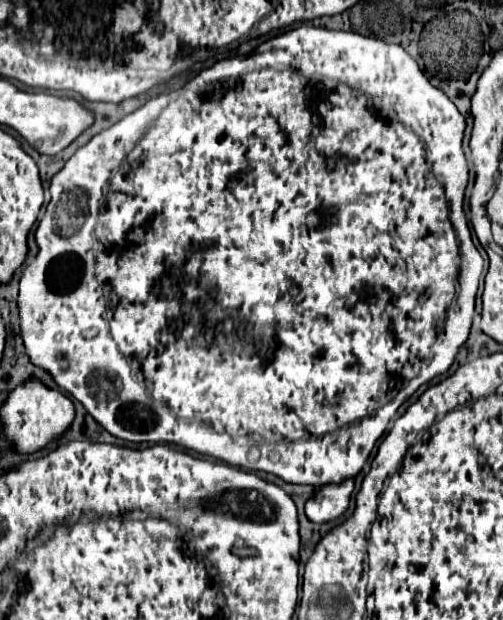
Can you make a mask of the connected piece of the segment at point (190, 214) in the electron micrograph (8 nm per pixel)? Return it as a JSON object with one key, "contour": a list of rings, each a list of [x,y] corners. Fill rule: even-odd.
{"contour":[[[299,26],[293,30],[275,36],[268,41],[262,43],[259,48],[255,48],[251,54],[243,56],[235,56],[217,62],[211,67],[205,68],[190,79],[181,90],[172,91],[162,94],[151,99],[141,106],[139,110],[127,114],[125,118],[121,118],[117,124],[113,124],[111,128],[99,132],[97,136],[93,136],[85,146],[81,146],[67,162],[65,166],[51,178],[51,202],[47,204],[45,216],[39,222],[39,228],[35,232],[35,240],[39,246],[39,252],[35,256],[35,260],[23,270],[23,276],[19,280],[19,316],[21,316],[21,334],[25,334],[25,350],[29,360],[43,368],[45,372],[51,374],[51,378],[55,380],[55,384],[63,390],[67,390],[73,398],[77,398],[83,408],[115,438],[127,440],[127,442],[153,442],[153,444],[175,444],[187,450],[193,450],[197,454],[205,454],[205,456],[213,456],[217,460],[223,460],[227,464],[233,466],[243,466],[247,470],[261,470],[261,472],[269,472],[279,476],[281,480],[289,482],[289,484],[309,484],[309,486],[327,486],[327,484],[341,484],[349,478],[355,478],[361,468],[365,466],[375,442],[383,436],[383,432],[387,430],[389,420],[395,416],[397,408],[425,382],[433,380],[435,376],[443,374],[449,370],[449,366],[455,360],[455,354],[459,350],[459,346],[467,340],[469,336],[469,328],[473,322],[473,314],[475,314],[475,294],[477,294],[477,286],[479,286],[479,268],[483,268],[483,258],[475,247],[469,222],[466,220],[464,211],[464,196],[467,187],[467,178],[469,178],[469,166],[463,150],[461,150],[461,140],[463,140],[465,131],[465,116],[457,110],[457,106],[441,92],[437,90],[421,72],[421,68],[417,66],[417,62],[397,44],[387,44],[383,40],[377,38],[367,38],[355,32],[343,32],[343,30],[327,30],[327,28],[313,28],[313,26]],[[280,63],[288,65],[293,70],[273,70],[273,64]],[[313,78],[321,78],[321,82],[325,82],[325,86],[335,86],[335,90],[321,90],[321,82],[313,82]],[[93,246],[95,246],[95,260],[99,262],[99,254],[103,252],[107,256],[107,260],[100,264],[95,262],[95,274],[93,274]]]}

